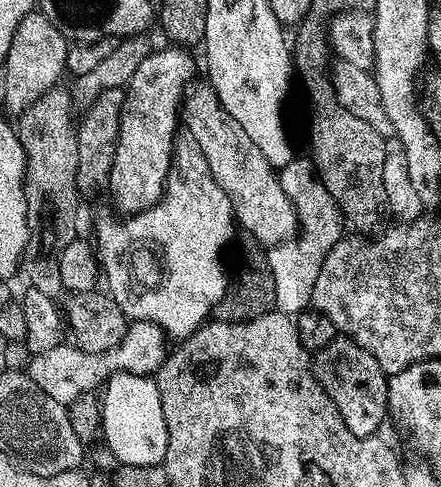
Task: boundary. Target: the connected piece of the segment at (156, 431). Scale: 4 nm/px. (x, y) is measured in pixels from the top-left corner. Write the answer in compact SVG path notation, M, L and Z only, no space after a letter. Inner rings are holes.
M114 374L101 390L103 407L102 441L107 441L115 462L125 465L153 465L162 463L169 444L165 428L165 412L161 412L161 392L157 392L154 377L141 374Z

